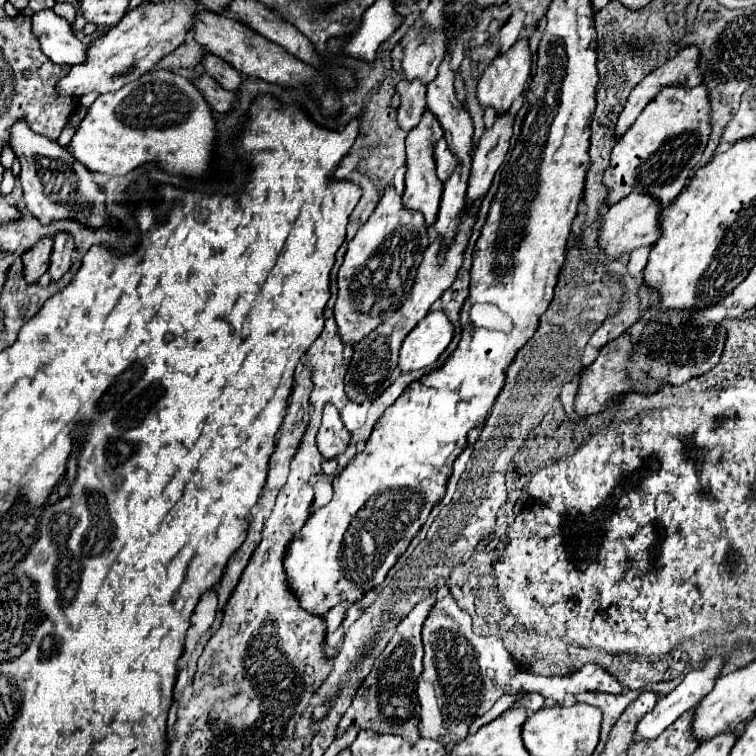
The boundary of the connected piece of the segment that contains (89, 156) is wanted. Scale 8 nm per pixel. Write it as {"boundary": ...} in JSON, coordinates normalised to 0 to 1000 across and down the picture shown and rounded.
{"boundary":[[[206,91],[159,120],[132,126],[116,142],[87,197],[116,226],[143,234],[167,231],[196,213],[206,213],[222,229],[270,234],[278,226],[283,181],[283,152],[254,107]]]}

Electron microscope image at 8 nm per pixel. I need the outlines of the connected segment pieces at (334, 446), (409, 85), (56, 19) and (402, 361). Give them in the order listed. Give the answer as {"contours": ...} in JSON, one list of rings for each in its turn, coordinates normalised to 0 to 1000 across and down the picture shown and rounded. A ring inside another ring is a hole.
{"contours":[[[[439,536],[429,538],[429,552],[426,552],[418,586],[421,586],[421,597],[431,607],[444,607],[450,599],[458,597],[463,586],[463,570],[455,565],[447,541]]],[[[532,104],[524,110],[524,123],[529,128],[529,142],[526,142],[529,168],[542,173],[545,168],[550,168],[550,163],[556,160],[556,152],[561,149],[563,112]]],[[[53,12],[42,20],[42,44],[56,60],[56,67],[71,81],[71,83],[90,83],[101,86],[111,81],[114,62],[108,54],[101,52],[95,44],[93,30],[74,20],[71,12]]],[[[585,411],[566,414],[558,427],[537,443],[526,472],[526,491],[534,493],[569,485],[593,459],[598,440],[601,433]]]]}

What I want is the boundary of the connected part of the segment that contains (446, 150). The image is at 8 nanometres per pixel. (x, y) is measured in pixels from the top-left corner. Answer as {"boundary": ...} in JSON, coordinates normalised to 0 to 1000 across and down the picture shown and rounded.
{"boundary":[[[582,184],[577,189],[574,205],[577,205],[577,229],[579,229],[579,237],[590,239],[603,226],[608,210],[595,200],[595,194],[593,194],[593,189],[587,184]]]}

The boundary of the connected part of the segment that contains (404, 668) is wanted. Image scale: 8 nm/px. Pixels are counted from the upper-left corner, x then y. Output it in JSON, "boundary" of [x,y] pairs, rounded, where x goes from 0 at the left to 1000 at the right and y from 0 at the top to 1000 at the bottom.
{"boundary":[[[561,792],[561,798],[553,798],[529,821],[511,858],[495,872],[495,882],[479,901],[476,914],[471,914],[466,933],[452,946],[452,954],[444,967],[444,978],[450,978],[463,962],[497,962],[497,964],[505,964],[505,970],[519,970],[519,972],[524,972],[526,967],[526,972],[540,983],[550,983],[553,978],[558,978],[558,970],[553,964],[556,927],[550,917],[550,903],[558,890],[558,866],[561,866],[556,829],[574,798],[577,792]]]}

